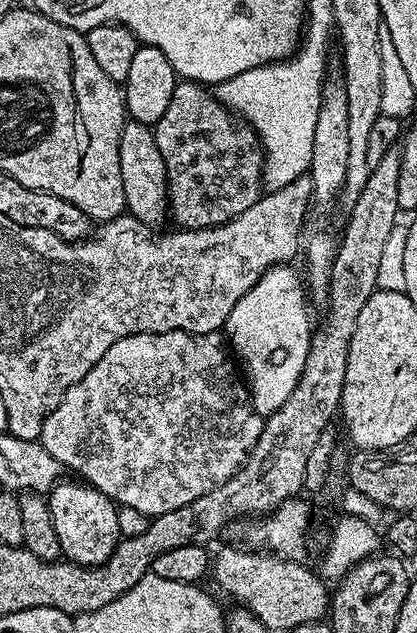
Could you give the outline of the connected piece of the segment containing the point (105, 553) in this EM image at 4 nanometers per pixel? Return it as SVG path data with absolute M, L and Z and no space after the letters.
M63 480L48 494L52 527L56 527L62 557L76 565L103 565L112 551L116 551L120 540L120 526L117 523L119 506L93 485L74 481Z

